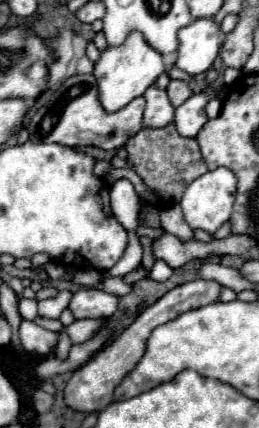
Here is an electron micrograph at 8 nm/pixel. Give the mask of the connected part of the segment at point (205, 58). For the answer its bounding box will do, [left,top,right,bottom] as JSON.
[176,17,224,75]

